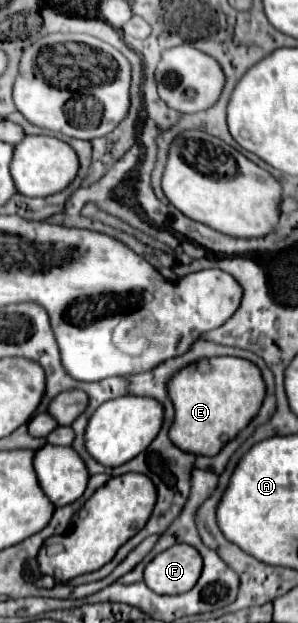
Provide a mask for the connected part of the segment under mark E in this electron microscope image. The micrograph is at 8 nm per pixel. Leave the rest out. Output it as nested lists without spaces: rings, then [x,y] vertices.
[[[210,357],[188,363],[170,377],[166,389],[174,405],[174,421],[168,429],[170,441],[186,453],[210,457],[250,423],[266,393],[260,369],[240,357]]]

